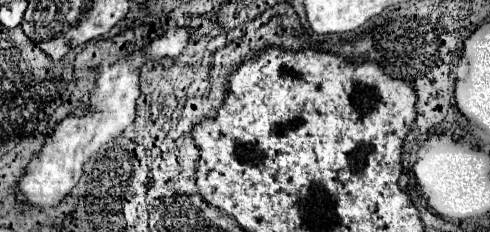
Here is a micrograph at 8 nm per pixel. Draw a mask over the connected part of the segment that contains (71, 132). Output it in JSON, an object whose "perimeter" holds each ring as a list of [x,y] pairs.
{"perimeter":[[[170,28],[162,38],[156,38],[148,44],[142,52],[136,52],[130,58],[118,60],[116,64],[100,66],[98,86],[90,94],[90,108],[96,112],[88,112],[82,118],[68,116],[64,118],[54,132],[44,140],[42,150],[32,158],[32,162],[26,168],[26,174],[16,186],[16,198],[20,202],[28,202],[30,206],[58,206],[60,200],[66,198],[66,194],[76,186],[76,182],[82,176],[82,164],[106,142],[114,140],[124,132],[128,124],[132,124],[136,114],[136,100],[140,96],[140,66],[146,58],[158,58],[158,56],[178,56],[184,46],[188,44],[190,30],[188,28]]]}

